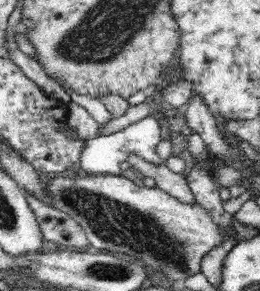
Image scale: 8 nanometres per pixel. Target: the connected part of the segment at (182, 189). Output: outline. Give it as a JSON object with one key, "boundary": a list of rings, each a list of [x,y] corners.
{"boundary":[[[128,156],[128,162],[130,162],[130,166],[138,169],[144,176],[154,178],[156,186],[172,198],[176,198],[178,202],[190,206],[198,204],[183,174],[176,174],[166,166],[154,166],[137,156]]]}

